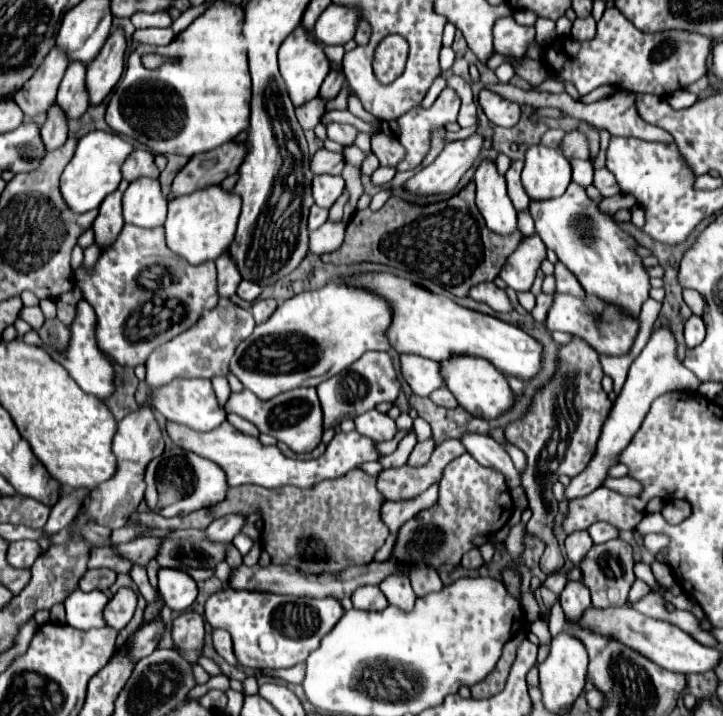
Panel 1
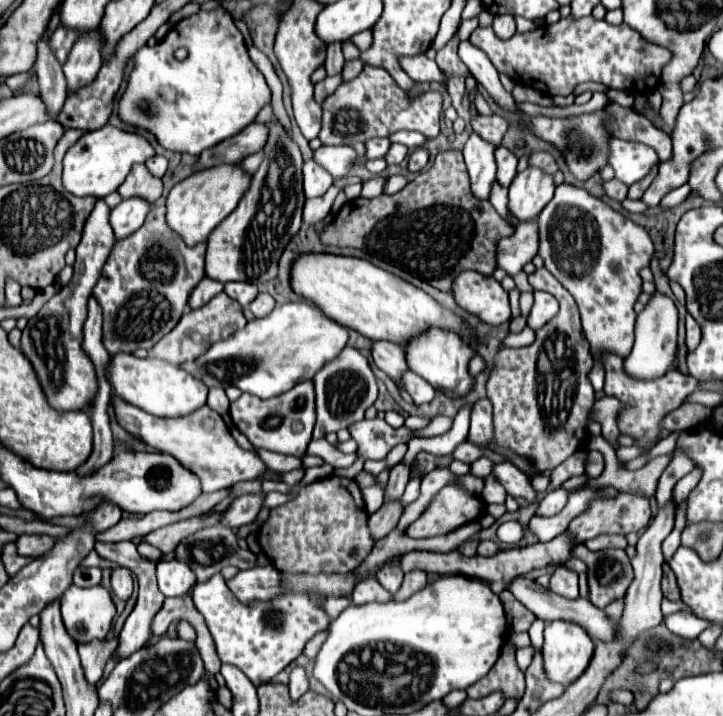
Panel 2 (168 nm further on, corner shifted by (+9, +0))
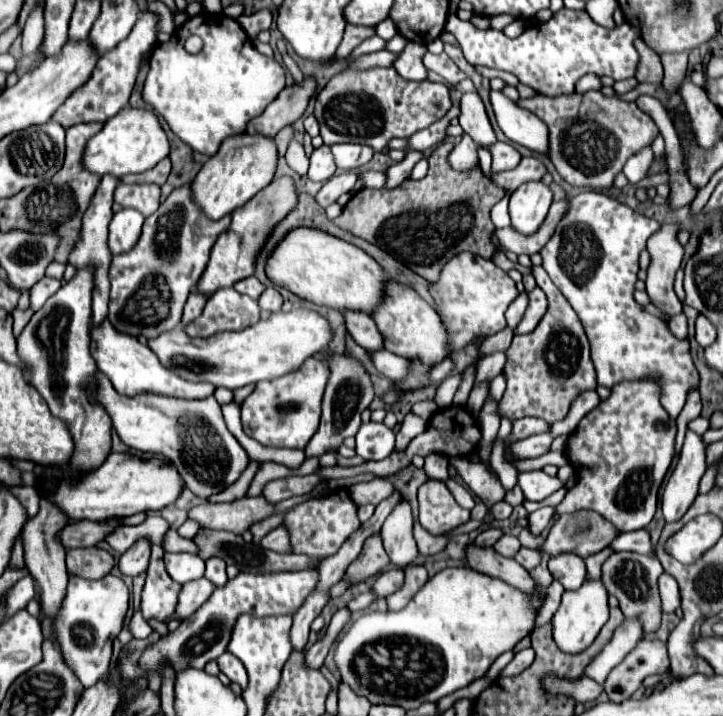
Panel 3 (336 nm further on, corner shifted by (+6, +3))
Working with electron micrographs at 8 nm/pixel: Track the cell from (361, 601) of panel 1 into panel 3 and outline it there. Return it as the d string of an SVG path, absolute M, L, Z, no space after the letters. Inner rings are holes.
M386 569L376 577L376 583L372 587L372 593L376 599L386 599L394 591L398 591L404 583L404 571L402 569Z

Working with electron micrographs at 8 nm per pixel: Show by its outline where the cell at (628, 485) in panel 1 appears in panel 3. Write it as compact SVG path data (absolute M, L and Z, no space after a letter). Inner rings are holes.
M520 471L518 487L526 501L544 501L548 495L558 491L564 483L558 477L550 477L544 471Z

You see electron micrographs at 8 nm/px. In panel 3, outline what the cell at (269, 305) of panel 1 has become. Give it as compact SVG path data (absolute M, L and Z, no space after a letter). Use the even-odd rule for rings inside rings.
M268 287L268 289L260 295L258 305L260 305L260 309L270 311L270 313L272 313L272 311L280 311L280 307L282 307L282 295L278 293L276 287Z

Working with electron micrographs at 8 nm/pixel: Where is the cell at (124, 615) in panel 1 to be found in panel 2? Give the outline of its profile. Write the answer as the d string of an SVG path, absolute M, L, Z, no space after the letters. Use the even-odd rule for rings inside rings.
M115 568L111 574L111 588L113 594L121 600L129 600L131 592L133 592L133 574L129 568Z

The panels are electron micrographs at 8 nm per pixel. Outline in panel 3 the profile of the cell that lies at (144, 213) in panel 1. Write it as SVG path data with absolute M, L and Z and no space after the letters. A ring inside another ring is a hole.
M122 209L114 213L110 221L110 239L108 239L108 247L112 255L126 253L132 249L132 245L136 245L142 223L144 223L144 217L136 209Z

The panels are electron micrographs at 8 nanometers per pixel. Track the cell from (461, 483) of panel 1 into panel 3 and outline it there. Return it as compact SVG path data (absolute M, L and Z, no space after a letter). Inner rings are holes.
M428 479L418 489L420 523L432 535L444 535L470 519L470 511L462 509L442 481Z

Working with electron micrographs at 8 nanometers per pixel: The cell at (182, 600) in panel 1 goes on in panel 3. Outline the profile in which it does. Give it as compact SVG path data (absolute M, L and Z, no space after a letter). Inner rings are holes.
M164 553L164 563L168 575L180 585L204 575L204 561L194 553Z

